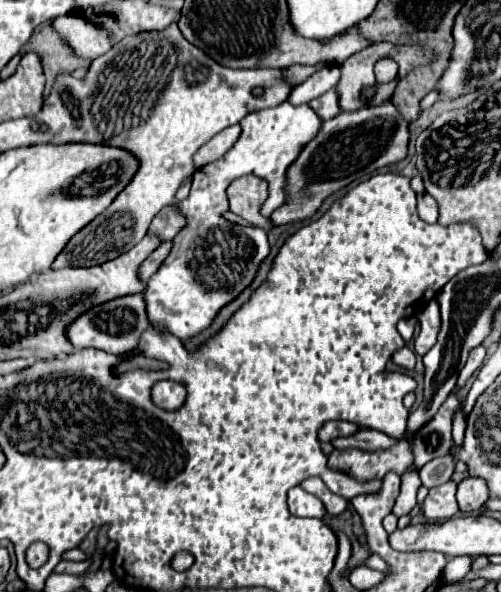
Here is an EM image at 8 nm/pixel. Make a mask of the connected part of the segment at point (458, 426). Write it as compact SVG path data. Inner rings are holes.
M461 402L459 410L453 416L453 442L457 446L463 442L463 434L465 434L465 418L463 418L463 402Z

